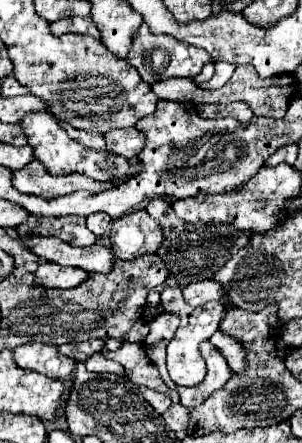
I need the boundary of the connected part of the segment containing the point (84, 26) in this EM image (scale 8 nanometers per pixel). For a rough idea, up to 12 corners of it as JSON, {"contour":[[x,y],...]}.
{"contour":[[74,16],[52,22],[50,32],[62,36],[66,32],[90,34],[98,38],[90,16]]}

